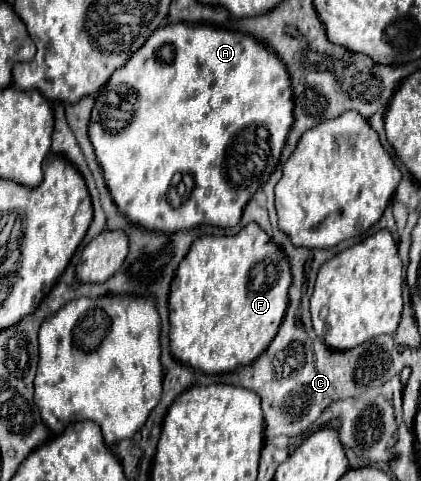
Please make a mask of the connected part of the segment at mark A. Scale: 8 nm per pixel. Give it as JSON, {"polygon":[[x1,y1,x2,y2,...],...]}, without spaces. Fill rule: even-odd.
{"polygon":[[168,24,164,28,158,28,140,50,132,54,132,58,108,80,108,88,132,88,136,92,136,112,132,112,132,124,124,128,124,132,116,132,116,136,108,136,104,128,100,128,100,120,90,120,88,124,88,136,96,152,96,160,102,168,106,186,120,208,120,214,124,214,130,222,154,230,154,232,178,232,178,230,188,230,196,228,202,224,210,226,236,226,242,216,242,208,248,204,248,200,254,196,254,192,266,184,270,174,274,172,280,152,286,144,286,136,294,124,294,102,292,102,292,84,290,84,290,74,284,66,284,62,270,52,260,40,256,40,250,34,242,34,236,30,226,30,210,24]]}

